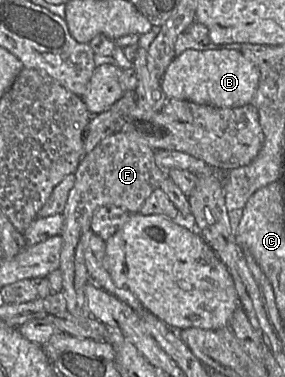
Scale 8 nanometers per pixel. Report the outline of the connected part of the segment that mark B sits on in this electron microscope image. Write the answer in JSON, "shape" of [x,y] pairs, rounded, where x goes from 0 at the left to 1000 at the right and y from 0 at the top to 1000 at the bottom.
{"shape":[[[656,130],[607,156],[561,210],[561,225],[589,263],[653,265],[761,286],[832,286],[884,271],[909,210],[905,178],[842,135]]]}

